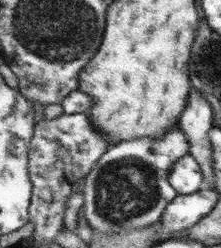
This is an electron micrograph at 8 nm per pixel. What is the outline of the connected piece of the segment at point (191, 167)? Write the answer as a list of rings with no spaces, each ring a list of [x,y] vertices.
[[[189,153],[175,160],[167,174],[167,181],[181,195],[195,193],[203,188],[202,171]]]

